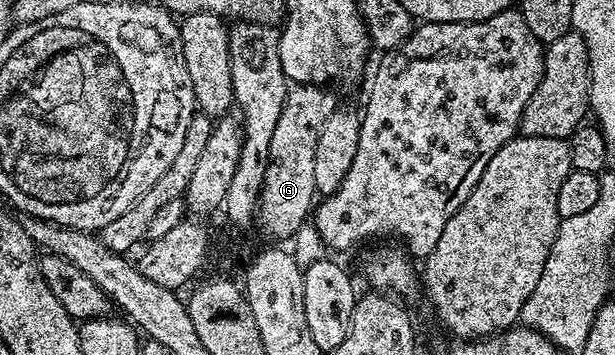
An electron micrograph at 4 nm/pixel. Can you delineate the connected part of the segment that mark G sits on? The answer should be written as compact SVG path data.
M293 85L288 88L282 112L271 135L268 163L263 177L259 219L269 227L277 227L281 239L289 239L301 226L306 226L315 207L313 161L315 141L323 121L334 110L332 90L321 85Z

